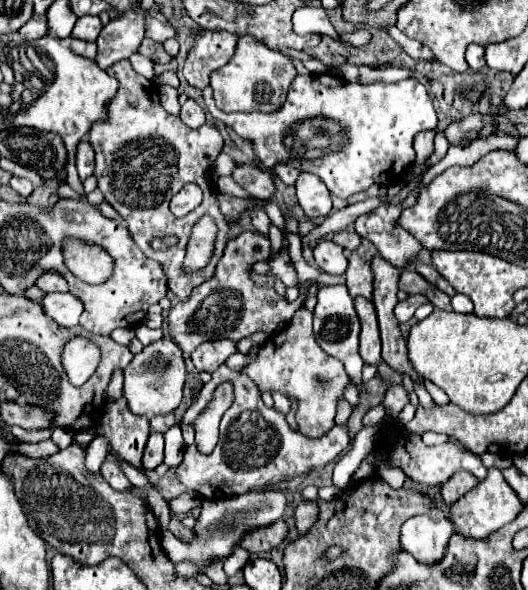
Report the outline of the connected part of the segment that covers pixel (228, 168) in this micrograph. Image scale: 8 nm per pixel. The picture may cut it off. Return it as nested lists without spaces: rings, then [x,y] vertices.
[[[221,153],[215,161],[213,161],[213,173],[215,175],[229,175],[231,171],[233,171],[233,167],[235,167],[235,161],[233,159],[229,159],[225,153]]]

